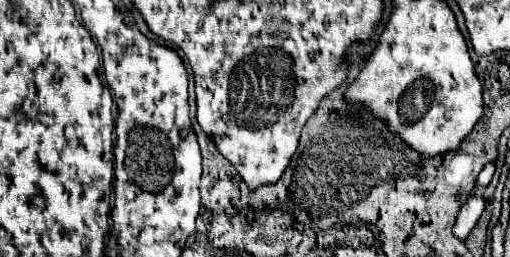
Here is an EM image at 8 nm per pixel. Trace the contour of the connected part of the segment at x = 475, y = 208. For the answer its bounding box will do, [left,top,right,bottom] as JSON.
[453,192,486,240]

